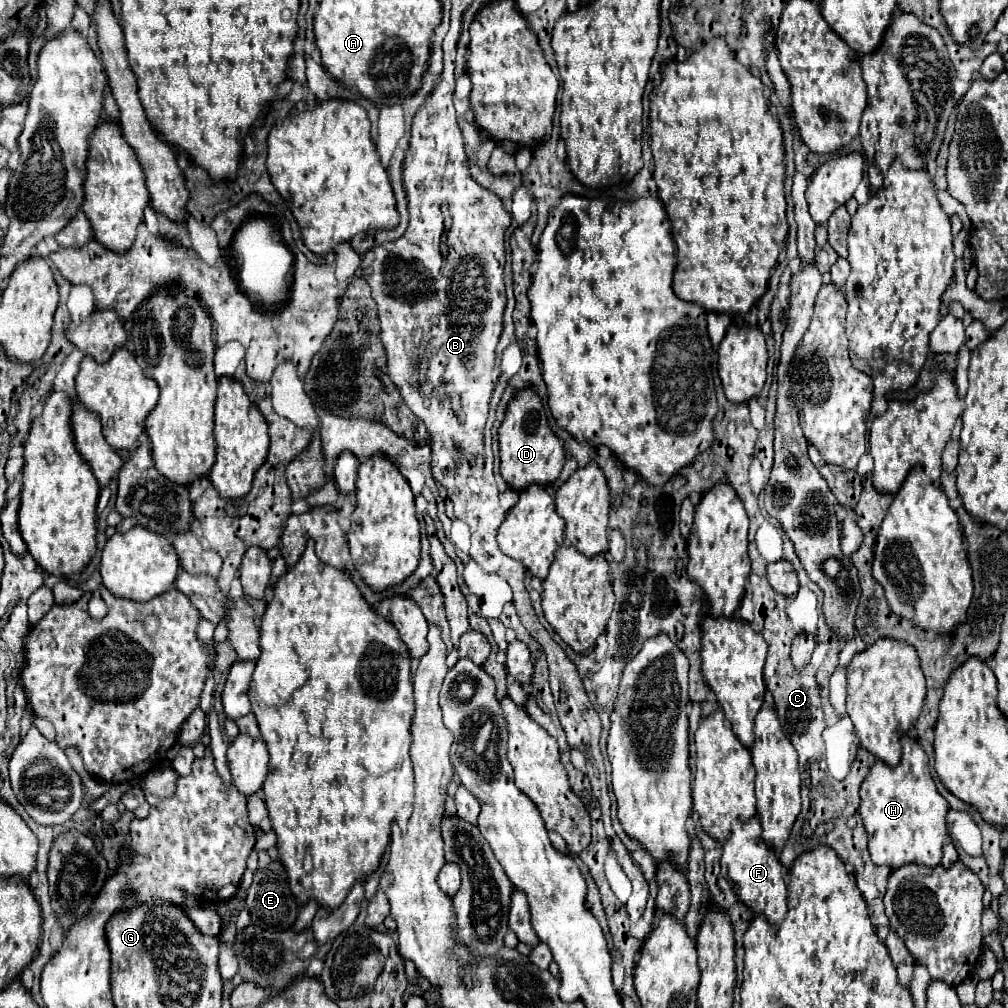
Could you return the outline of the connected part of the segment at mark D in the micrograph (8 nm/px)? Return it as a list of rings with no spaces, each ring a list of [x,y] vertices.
[[[531,388],[517,392],[517,396],[509,402],[505,410],[505,420],[501,422],[499,428],[499,448],[501,448],[501,476],[511,488],[521,490],[527,484],[535,482],[551,484],[559,478],[565,462],[563,442],[549,428],[543,402]]]

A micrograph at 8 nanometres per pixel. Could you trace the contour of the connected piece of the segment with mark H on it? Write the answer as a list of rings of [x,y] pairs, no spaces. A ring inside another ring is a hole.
[[[909,736],[907,746],[899,766],[891,768],[885,762],[877,760],[865,782],[861,784],[861,818],[869,836],[871,860],[879,866],[891,866],[893,870],[915,862],[923,866],[937,866],[941,862],[941,848],[949,842],[947,830],[947,800],[939,794],[931,774],[927,756],[921,744]]]

